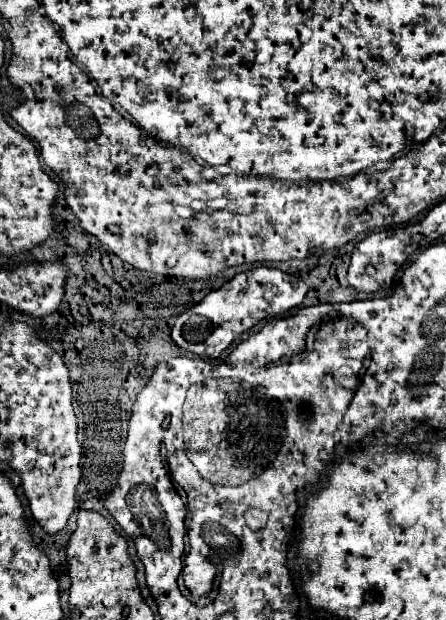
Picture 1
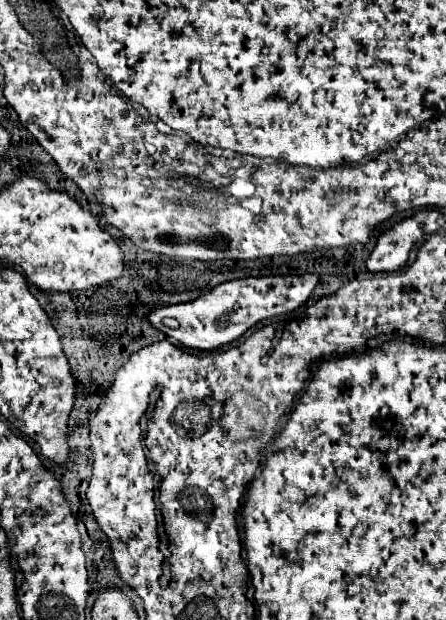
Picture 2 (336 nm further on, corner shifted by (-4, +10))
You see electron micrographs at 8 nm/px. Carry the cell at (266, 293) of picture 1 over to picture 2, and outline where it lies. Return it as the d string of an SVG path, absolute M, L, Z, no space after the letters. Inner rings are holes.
M305 274L305 276L263 276L263 278L241 278L223 282L211 292L199 296L193 302L175 304L175 306L161 306L147 314L149 324L163 332L165 336L175 338L185 348L195 350L213 350L223 344L229 344L243 336L251 326L255 326L261 320L273 318L292 312L302 306L313 288L317 286L319 276L317 274ZM177 320L175 328L169 328L165 322Z

